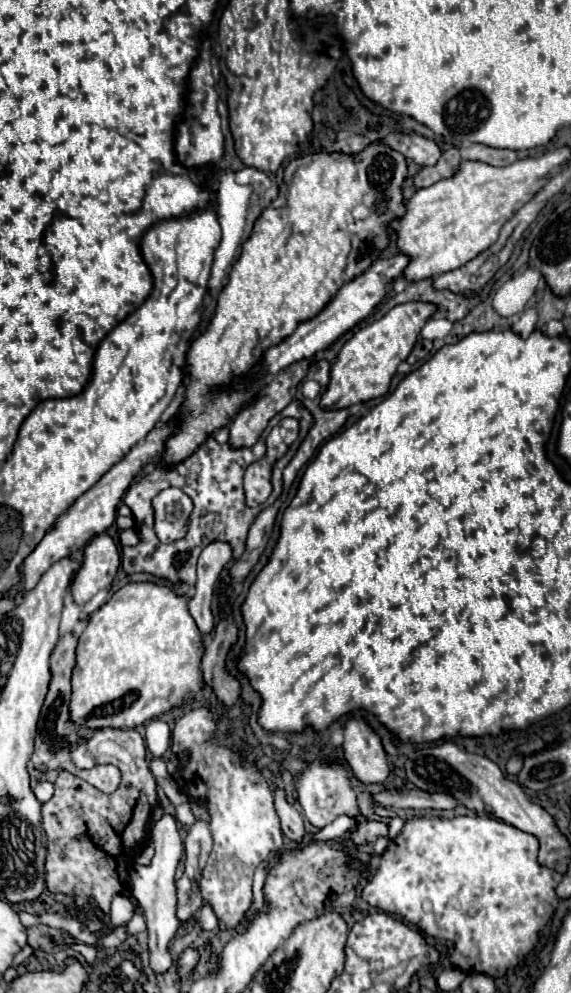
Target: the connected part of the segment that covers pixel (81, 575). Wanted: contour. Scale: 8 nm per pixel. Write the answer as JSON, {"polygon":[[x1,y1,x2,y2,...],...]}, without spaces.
{"polygon":[[100,534,88,542,80,568,70,582,70,594,76,604,88,602,98,590,108,588,120,568,120,546,108,534]]}

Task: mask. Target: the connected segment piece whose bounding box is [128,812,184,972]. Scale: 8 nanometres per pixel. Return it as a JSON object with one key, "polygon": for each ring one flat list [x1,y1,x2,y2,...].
{"polygon":[[164,812,162,818,156,822,156,854,150,866,136,864,130,870,130,894,140,902,142,914,148,924,148,948,150,948,150,964,154,972,166,972,172,966,172,958,168,954,168,942,174,938,180,920,176,916,176,866,182,858,184,846,176,826,176,816]]}

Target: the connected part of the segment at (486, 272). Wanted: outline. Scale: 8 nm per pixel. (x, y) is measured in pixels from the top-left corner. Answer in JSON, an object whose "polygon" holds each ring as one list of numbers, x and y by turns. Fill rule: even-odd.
{"polygon":[[518,216,508,220,508,224,500,232,498,242,490,250,484,250,482,254,478,254,474,260,466,262,464,266,434,278,434,286,438,286,438,290,446,288,446,290,454,290,458,294,480,292,482,286,486,286,486,282,492,280,492,276,496,274,498,258,494,258,494,256,506,244,506,240,510,238,510,234,512,234,512,230,516,226,516,220,518,220]]}

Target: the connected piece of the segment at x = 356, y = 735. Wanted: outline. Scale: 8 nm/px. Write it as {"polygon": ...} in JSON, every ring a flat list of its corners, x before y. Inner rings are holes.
{"polygon":[[348,720,342,748,346,766,362,784,382,784,388,778,390,768,380,736,364,720]]}

